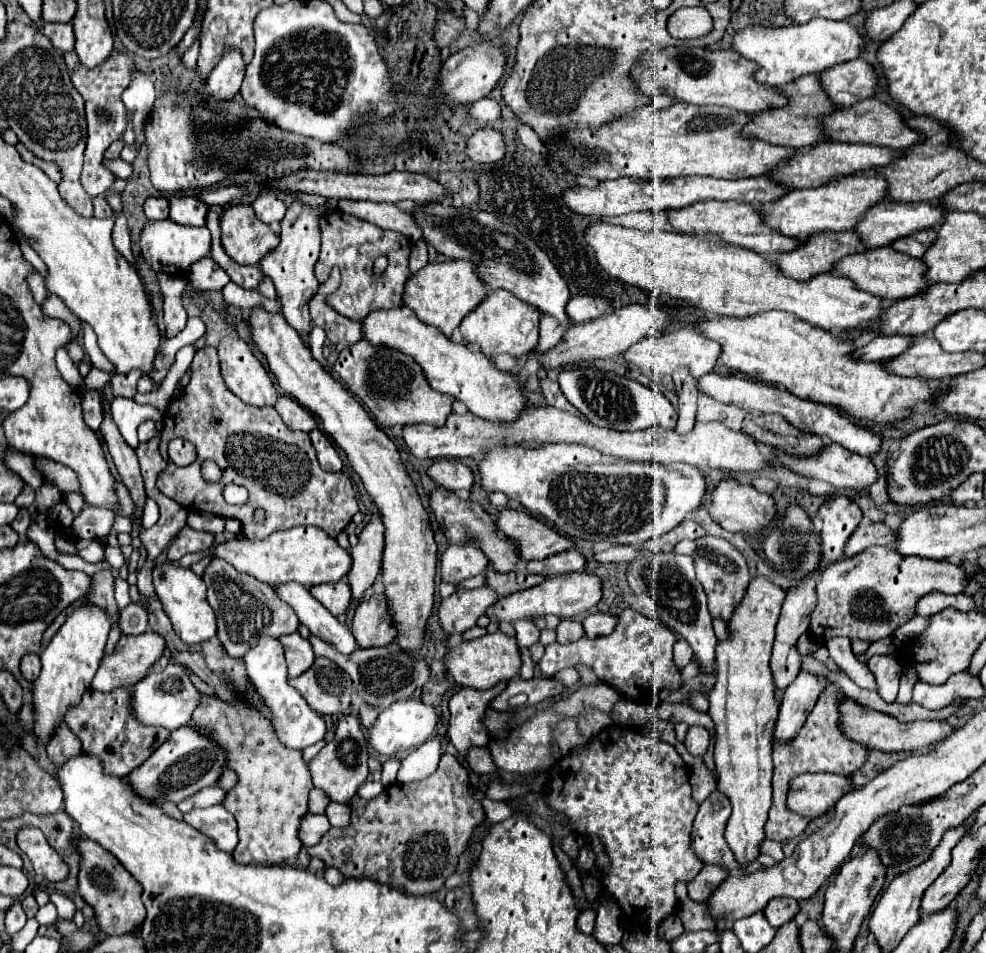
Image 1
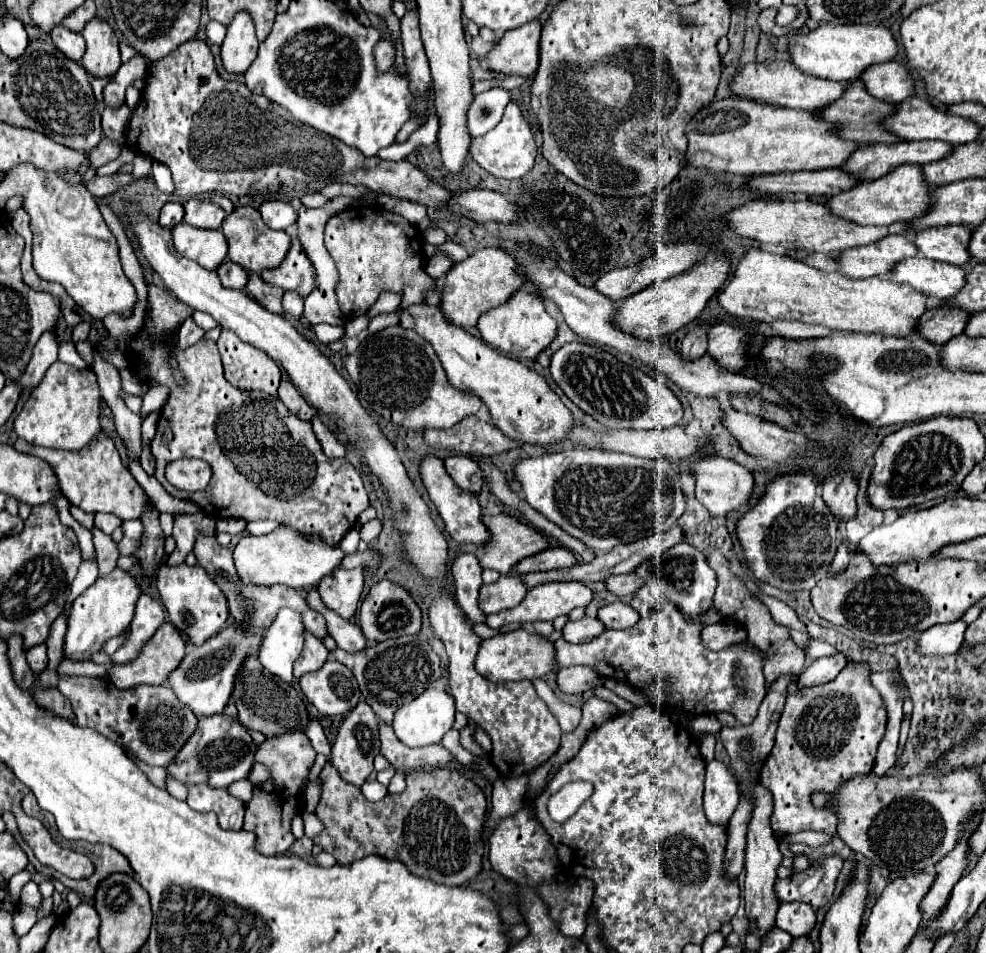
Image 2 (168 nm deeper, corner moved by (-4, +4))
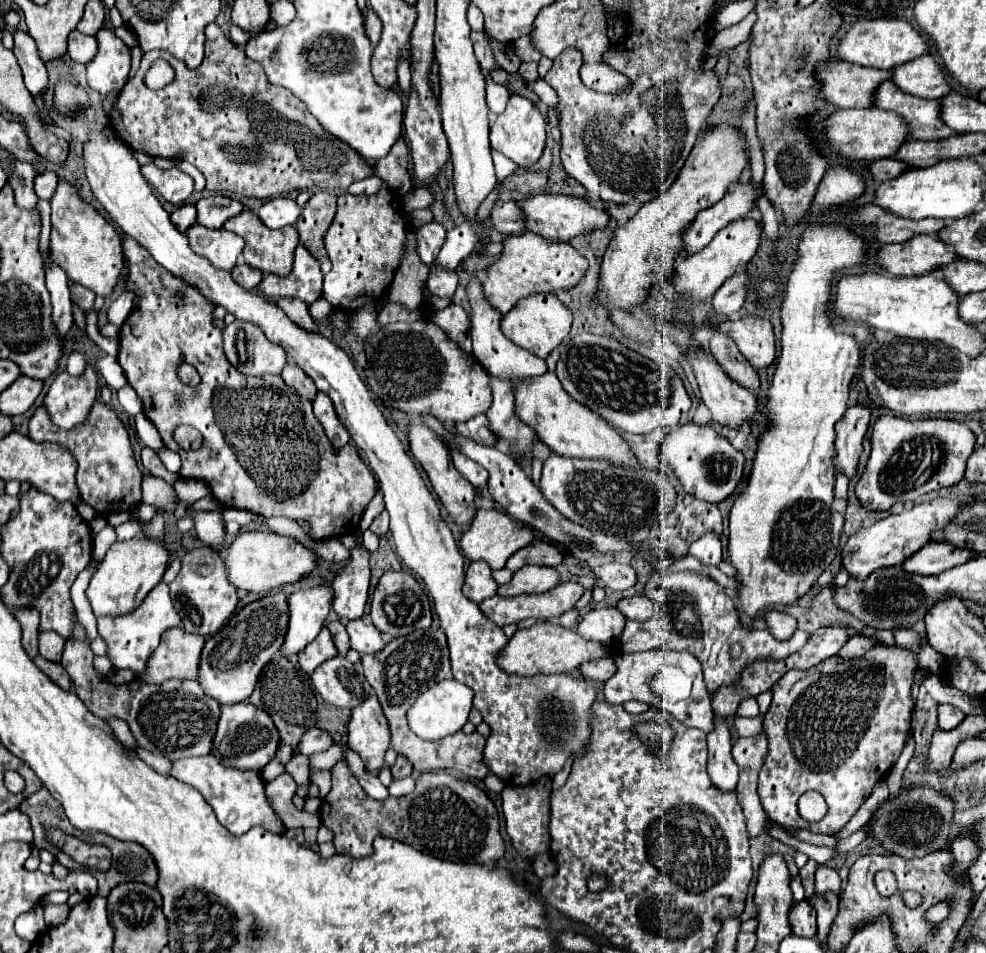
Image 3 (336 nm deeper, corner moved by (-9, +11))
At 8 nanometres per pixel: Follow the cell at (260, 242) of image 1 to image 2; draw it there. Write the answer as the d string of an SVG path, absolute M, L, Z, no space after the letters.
M238 207L230 213L230 217L226 217L224 225L220 225L226 241L228 241L228 257L230 261L242 265L246 271L256 271L260 273L262 269L268 267L276 267L280 265L280 261L286 257L288 247L290 247L290 235L284 231L272 231L268 229L268 225L264 225L260 211L254 207Z

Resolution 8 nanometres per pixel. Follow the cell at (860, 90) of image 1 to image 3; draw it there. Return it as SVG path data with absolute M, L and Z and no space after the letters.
M933 56L917 58L905 66L893 68L893 82L897 82L897 86L901 86L907 94L929 100L943 98L951 92L943 70Z

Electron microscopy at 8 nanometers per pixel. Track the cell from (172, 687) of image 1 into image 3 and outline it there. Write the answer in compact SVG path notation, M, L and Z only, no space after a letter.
M277 592L243 606L225 628L207 638L201 652L199 682L203 690L221 704L239 704L247 700L259 680L265 664L281 650L287 634L289 602L285 592Z

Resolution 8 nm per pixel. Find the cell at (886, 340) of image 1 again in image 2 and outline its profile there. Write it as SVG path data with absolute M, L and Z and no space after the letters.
M940 307L940 309L928 309L916 325L916 333L926 339L932 345L942 345L944 341L956 337L962 333L968 313L960 313L960 309Z

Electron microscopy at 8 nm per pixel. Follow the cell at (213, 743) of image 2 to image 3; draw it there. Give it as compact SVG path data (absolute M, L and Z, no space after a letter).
M241 702L233 706L221 706L221 712L223 714L219 718L219 728L215 736L217 742L213 752L219 752L227 766L235 766L241 770L261 770L271 758L275 758L281 736L265 710L257 710L257 706L249 702Z

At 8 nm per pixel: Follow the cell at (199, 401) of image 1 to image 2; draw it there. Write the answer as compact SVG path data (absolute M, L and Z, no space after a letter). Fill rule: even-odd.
M148 285L148 295L150 295L150 305L152 305L152 321L148 323L148 327L152 335L134 337L132 353L128 351L128 361L130 361L130 369L134 369L134 373L138 371L138 375L144 381L146 381L146 365L148 365L148 379L150 377L158 379L162 385L170 387L170 397L166 405L160 409L158 429L152 439L152 455L156 457L154 477L162 483L162 487L172 497L198 503L198 507L214 519L244 519L244 521L272 519L304 535L320 533L330 545L338 545L340 539L354 527L354 523L358 521L358 515L370 505L358 471L346 459L324 457L322 447L312 431L312 425L292 415L278 397L258 393L258 391L240 391L228 385L228 381L224 379L220 353L214 341L198 341L190 345L186 351L178 353L178 369L184 373L184 383L182 385L176 383L174 373L178 369L168 367L166 363L168 345L162 343L162 337L168 333L174 333L182 325L182 321L188 317L188 313L192 313L192 309L156 285ZM166 427L170 427L174 433L174 439L170 443L162 441ZM180 457L196 457L196 459L204 459L206 463L210 463L212 479L204 491L198 491L198 493L178 491L166 481L164 467L170 461L176 461Z

